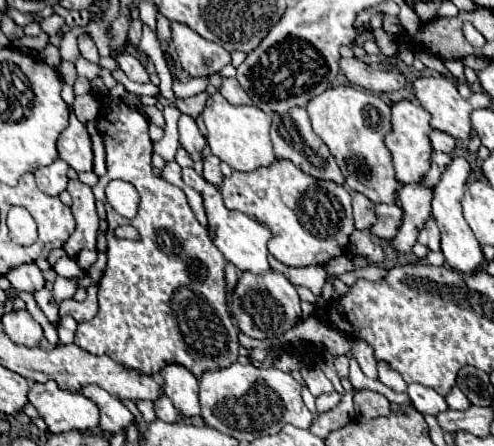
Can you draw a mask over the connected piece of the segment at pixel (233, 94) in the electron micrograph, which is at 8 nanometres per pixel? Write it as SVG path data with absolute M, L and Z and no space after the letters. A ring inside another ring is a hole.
M234 77L224 79L218 91L220 91L220 95L222 95L228 103L232 103L232 105L250 105L248 95L244 93L244 89L240 89L240 83L238 83Z

